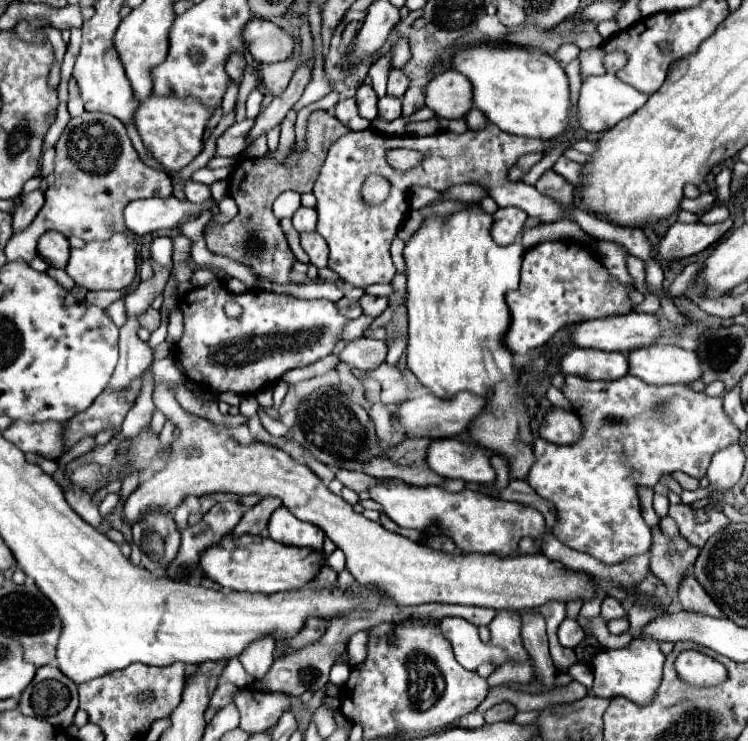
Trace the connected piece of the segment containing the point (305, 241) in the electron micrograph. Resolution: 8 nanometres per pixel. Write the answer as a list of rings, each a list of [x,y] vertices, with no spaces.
[[[312,231],[312,233],[300,233],[300,241],[302,241],[304,251],[310,257],[310,263],[314,263],[318,269],[326,267],[326,263],[328,263],[328,247],[326,247],[324,237],[320,233]]]

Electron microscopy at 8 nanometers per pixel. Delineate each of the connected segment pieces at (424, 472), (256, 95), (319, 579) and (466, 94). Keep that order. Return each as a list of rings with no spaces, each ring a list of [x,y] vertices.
[[[328,389],[326,393],[308,399],[300,405],[298,409],[298,417],[296,423],[292,427],[294,439],[318,461],[322,461],[324,465],[332,467],[332,469],[354,469],[354,471],[364,471],[368,475],[374,477],[400,477],[402,481],[406,481],[408,485],[418,485],[418,487],[426,487],[426,485],[440,485],[444,481],[444,477],[440,477],[438,473],[434,473],[428,463],[426,463],[426,451],[432,443],[432,439],[428,437],[408,437],[404,443],[396,445],[394,449],[382,449],[376,437],[376,431],[372,429],[370,423],[370,415],[354,401],[348,399],[348,395],[342,395],[338,389]]]
[[[254,89],[246,101],[246,117],[248,119],[254,119],[258,113],[260,113],[260,105],[262,105],[262,93],[258,89]]]
[[[322,567],[312,585],[314,585],[314,587],[332,587],[332,585],[336,583],[336,575],[338,575],[338,573],[332,571],[332,567]]]
[[[450,69],[436,75],[426,87],[426,105],[446,119],[460,119],[472,109],[472,83]]]

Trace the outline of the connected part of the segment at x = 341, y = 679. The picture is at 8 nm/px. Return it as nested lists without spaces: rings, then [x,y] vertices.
[[[336,663],[330,671],[330,683],[344,685],[346,679],[348,679],[348,673],[350,673],[350,667],[346,663]]]

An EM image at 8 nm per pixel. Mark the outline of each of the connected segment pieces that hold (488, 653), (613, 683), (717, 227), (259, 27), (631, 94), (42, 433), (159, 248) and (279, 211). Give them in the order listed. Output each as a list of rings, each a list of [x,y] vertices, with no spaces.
[[[500,611],[490,625],[490,635],[492,635],[490,643],[482,643],[478,637],[478,627],[470,625],[466,619],[460,619],[460,617],[444,617],[444,619],[440,619],[438,627],[444,633],[444,637],[450,641],[454,655],[456,655],[456,661],[464,669],[476,671],[476,667],[482,663],[492,663],[494,667],[500,667],[506,661],[518,661],[518,663],[530,661],[530,657],[522,645],[522,639],[520,639],[518,619],[520,619],[520,613],[516,613],[516,611]]]
[[[640,637],[640,639],[634,639],[624,649],[596,651],[590,665],[592,665],[592,673],[594,673],[594,687],[592,687],[594,695],[598,695],[598,697],[624,695],[634,703],[646,705],[660,685],[664,653],[660,651],[658,641],[654,641],[650,637]]]
[[[732,219],[714,223],[714,225],[704,225],[704,223],[674,223],[668,233],[660,239],[658,243],[658,255],[664,261],[676,261],[684,259],[690,255],[696,255],[716,243],[728,229],[732,227]]]
[[[268,19],[248,21],[242,39],[258,63],[278,63],[294,51],[294,37]]]
[[[600,75],[600,77],[588,77],[582,81],[580,89],[580,101],[578,101],[578,119],[580,127],[588,133],[602,133],[606,129],[612,129],[616,123],[626,119],[628,115],[636,113],[644,103],[648,101],[648,95],[636,91],[634,87],[622,83],[616,75]]]
[[[14,421],[4,435],[20,451],[42,453],[48,459],[58,459],[62,455],[62,423],[24,423]]]
[[[158,237],[152,241],[150,245],[152,251],[152,259],[164,267],[172,267],[172,239],[168,237]]]
[[[284,191],[276,201],[274,201],[274,215],[278,219],[284,219],[284,217],[291,218],[296,209],[300,207],[300,193],[296,191]]]

